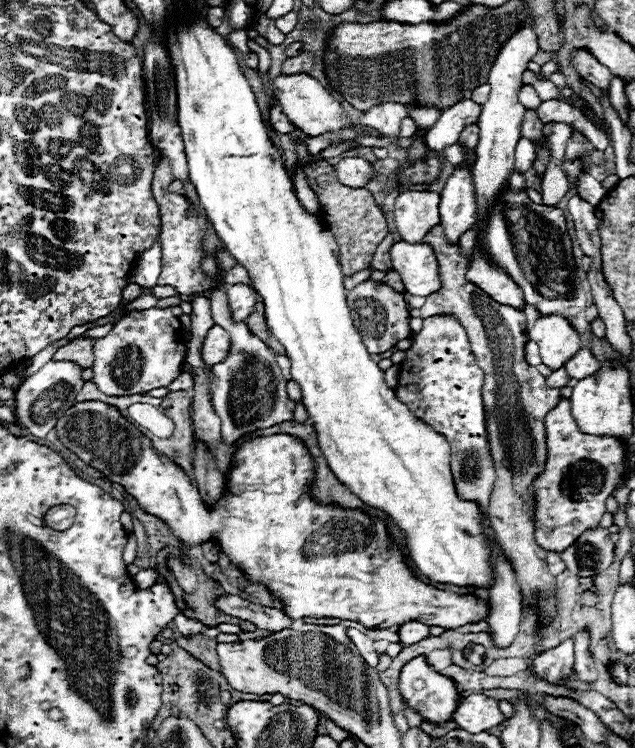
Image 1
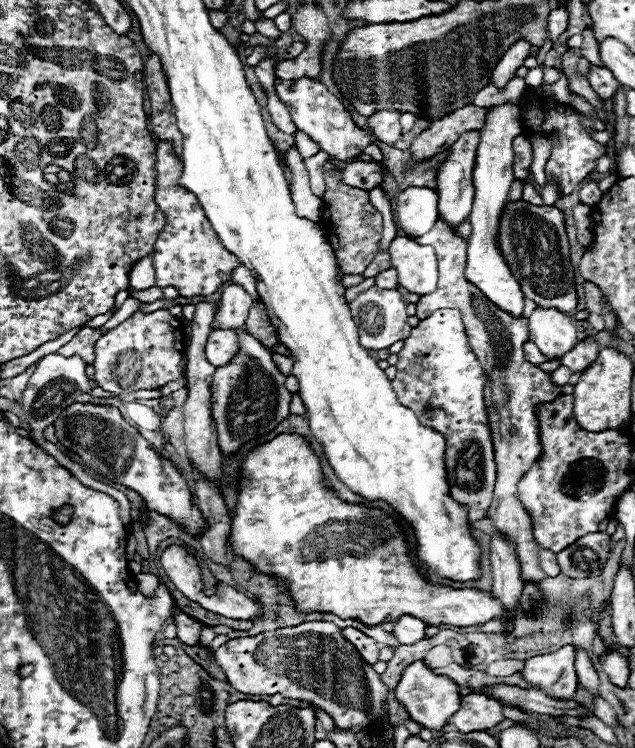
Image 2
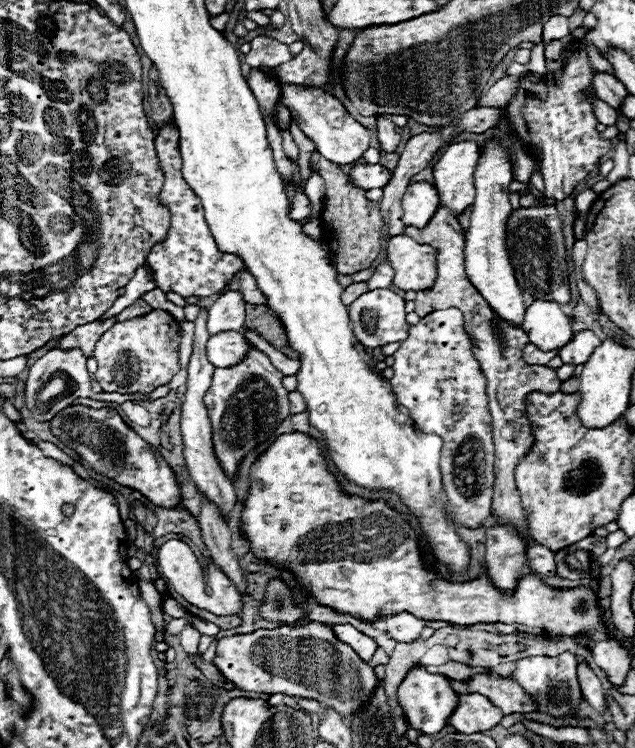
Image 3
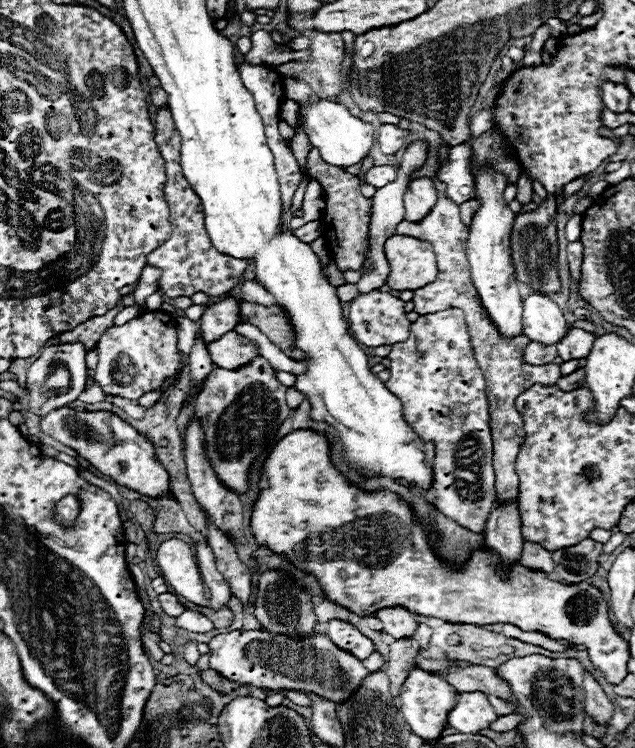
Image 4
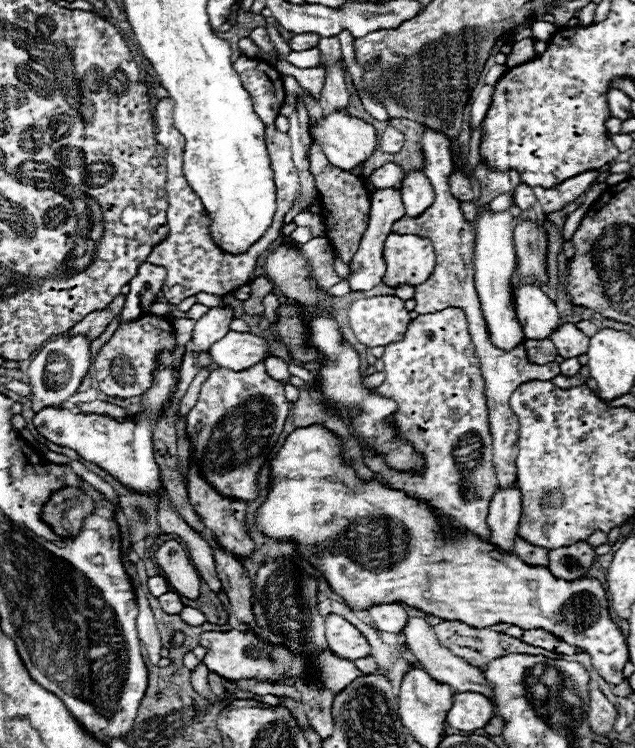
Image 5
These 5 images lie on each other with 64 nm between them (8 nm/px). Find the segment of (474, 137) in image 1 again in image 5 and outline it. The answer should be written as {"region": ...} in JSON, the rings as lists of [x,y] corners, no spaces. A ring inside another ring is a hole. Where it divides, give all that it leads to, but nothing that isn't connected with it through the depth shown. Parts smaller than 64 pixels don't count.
{"region":[[[462,170],[450,174],[450,192],[452,192],[452,196],[456,196],[456,200],[460,200],[460,202],[472,202],[472,200],[474,200],[472,182],[470,182],[470,178],[466,178],[466,176],[462,174]]]}

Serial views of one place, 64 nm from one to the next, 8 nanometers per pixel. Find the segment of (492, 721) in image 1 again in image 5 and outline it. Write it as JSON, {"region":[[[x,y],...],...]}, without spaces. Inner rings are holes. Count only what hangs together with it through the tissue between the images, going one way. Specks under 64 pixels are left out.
{"region":[[[460,692],[452,698],[452,708],[446,716],[446,724],[462,732],[484,728],[494,716],[492,702],[476,692]]]}

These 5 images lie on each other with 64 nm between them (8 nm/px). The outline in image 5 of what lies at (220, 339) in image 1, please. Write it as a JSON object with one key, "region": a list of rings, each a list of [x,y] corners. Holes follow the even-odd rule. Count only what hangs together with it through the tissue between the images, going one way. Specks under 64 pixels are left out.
{"region":[[[228,332],[222,340],[212,344],[208,354],[222,368],[246,370],[270,356],[270,342],[248,332]]]}

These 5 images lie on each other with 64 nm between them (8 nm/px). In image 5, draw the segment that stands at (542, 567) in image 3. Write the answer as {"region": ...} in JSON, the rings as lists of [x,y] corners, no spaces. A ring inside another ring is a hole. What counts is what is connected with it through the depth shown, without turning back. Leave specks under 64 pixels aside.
{"region":[[[516,538],[516,544],[512,550],[516,556],[520,556],[522,562],[530,566],[548,566],[548,550],[542,546],[532,546],[526,540]]]}

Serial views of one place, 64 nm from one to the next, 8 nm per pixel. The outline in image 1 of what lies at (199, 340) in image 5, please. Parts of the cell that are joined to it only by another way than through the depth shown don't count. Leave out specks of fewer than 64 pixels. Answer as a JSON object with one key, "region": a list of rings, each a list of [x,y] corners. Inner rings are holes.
{"region":[[[246,284],[228,286],[226,296],[232,322],[244,322],[254,312],[254,304],[258,302],[258,294]]]}

